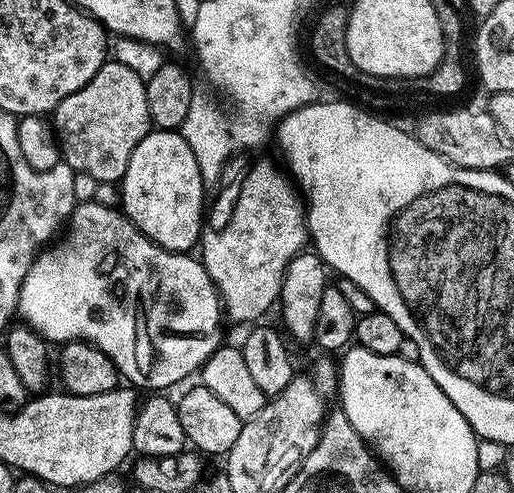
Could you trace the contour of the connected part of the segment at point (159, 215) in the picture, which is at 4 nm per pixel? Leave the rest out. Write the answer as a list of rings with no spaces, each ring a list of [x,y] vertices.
[[[155,129],[147,133],[141,143],[133,151],[129,159],[129,167],[121,182],[123,195],[122,212],[153,243],[170,253],[187,253],[200,244],[203,226],[203,192],[205,186],[201,179],[201,171],[197,167],[197,159],[193,159],[193,151],[189,151],[189,143],[185,143],[182,132],[170,129]]]

